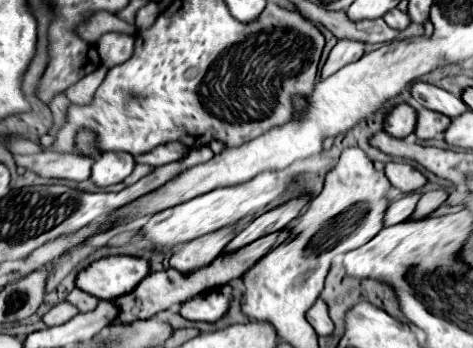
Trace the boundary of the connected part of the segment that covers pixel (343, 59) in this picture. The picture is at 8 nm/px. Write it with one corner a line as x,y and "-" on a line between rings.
338,40
338,44
332,48
324,68
322,68
322,78
328,78
330,74
338,72
342,66
350,64
352,60
358,60
360,56
364,56
364,42
356,42
356,40

